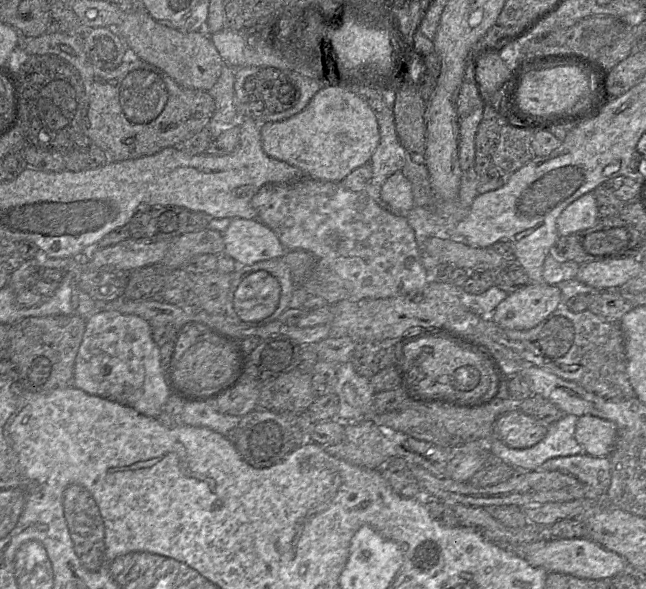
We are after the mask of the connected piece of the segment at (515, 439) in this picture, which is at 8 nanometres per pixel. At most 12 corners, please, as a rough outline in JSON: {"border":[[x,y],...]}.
{"border":[[520,410],[496,420],[493,436],[510,448],[540,442],[548,426]]}

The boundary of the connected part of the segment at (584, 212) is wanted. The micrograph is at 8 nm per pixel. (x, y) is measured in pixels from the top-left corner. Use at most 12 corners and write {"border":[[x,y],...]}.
{"border":[[593,192],[569,204],[557,219],[559,236],[593,227]]}

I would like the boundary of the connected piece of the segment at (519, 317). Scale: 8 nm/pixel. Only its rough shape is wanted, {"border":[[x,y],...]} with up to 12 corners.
{"border":[[530,283],[489,315],[512,330],[536,327],[562,305],[556,285]]}

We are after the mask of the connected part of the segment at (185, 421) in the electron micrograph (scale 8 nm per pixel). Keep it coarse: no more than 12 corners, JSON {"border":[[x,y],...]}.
{"border":[[210,402],[184,403],[176,418],[224,436],[241,419],[218,412]]}

